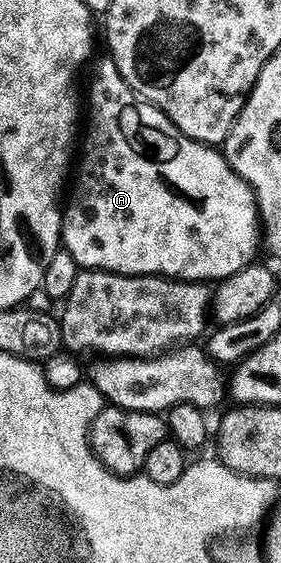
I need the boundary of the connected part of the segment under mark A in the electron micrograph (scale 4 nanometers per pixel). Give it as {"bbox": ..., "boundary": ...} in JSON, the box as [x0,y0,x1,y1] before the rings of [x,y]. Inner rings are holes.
{"bbox":[61,59,263,283],"boundary":[[[105,59],[97,65],[97,70],[93,73],[93,78],[89,81],[89,105],[87,101],[87,121],[89,117],[89,130],[84,130],[83,141],[85,137],[85,150],[80,150],[79,153],[79,164],[75,169],[75,180],[71,185],[71,192],[67,197],[67,204],[63,209],[63,216],[61,219],[61,244],[63,246],[64,252],[70,253],[75,259],[75,263],[82,270],[85,271],[100,271],[103,273],[122,273],[124,277],[168,277],[170,279],[176,279],[178,281],[192,281],[194,283],[220,283],[227,280],[231,275],[235,275],[239,271],[243,271],[248,265],[254,264],[258,260],[257,249],[259,253],[259,246],[263,241],[263,230],[261,228],[261,218],[257,212],[257,196],[253,194],[253,189],[250,187],[246,181],[244,181],[237,173],[234,171],[229,164],[225,161],[224,152],[218,151],[212,145],[200,145],[198,141],[193,141],[190,137],[184,137],[179,130],[174,127],[168,116],[165,113],[159,111],[153,105],[149,104],[147,101],[142,101],[129,84],[123,79],[123,75],[119,75],[117,70],[117,64],[112,59]]]}

